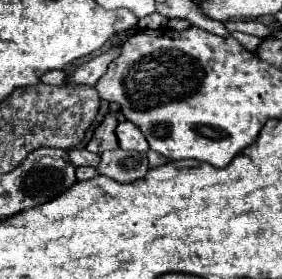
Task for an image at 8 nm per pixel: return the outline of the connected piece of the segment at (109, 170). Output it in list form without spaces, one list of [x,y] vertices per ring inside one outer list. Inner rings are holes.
[[[105,151],[101,155],[101,163],[97,171],[105,177],[111,177],[119,183],[131,183],[135,179],[145,177],[149,165],[147,165],[147,155],[137,153],[137,151]]]

